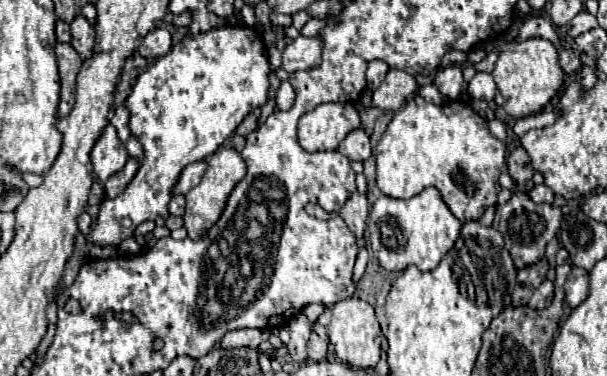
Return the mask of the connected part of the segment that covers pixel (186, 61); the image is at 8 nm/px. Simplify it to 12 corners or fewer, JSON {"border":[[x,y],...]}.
{"border":[[254,28],[184,38],[126,100],[140,170],[88,244],[168,218],[186,164],[268,100]]}

